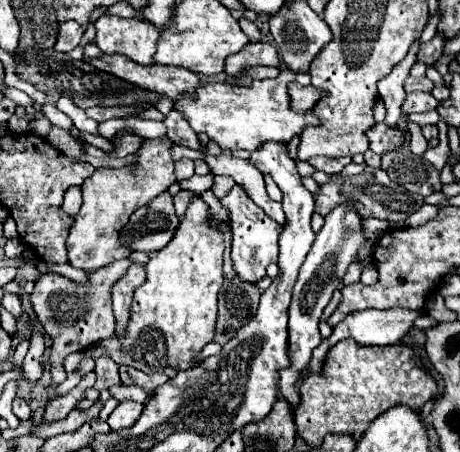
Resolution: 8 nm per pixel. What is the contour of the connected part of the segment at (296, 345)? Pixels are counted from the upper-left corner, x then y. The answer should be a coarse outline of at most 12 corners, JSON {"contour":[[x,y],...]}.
{"contour":[[338,205],[300,267],[290,303],[280,393],[298,383],[322,341],[318,323],[364,243],[354,207]]}

